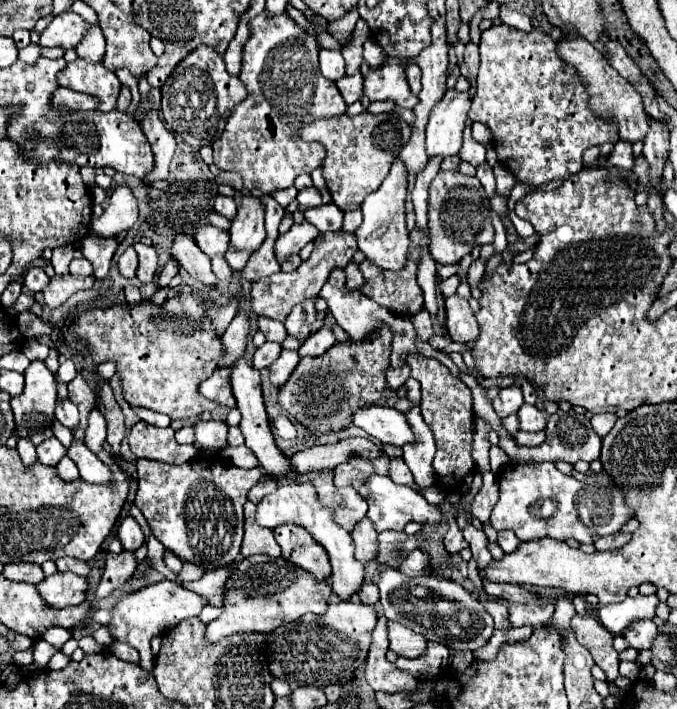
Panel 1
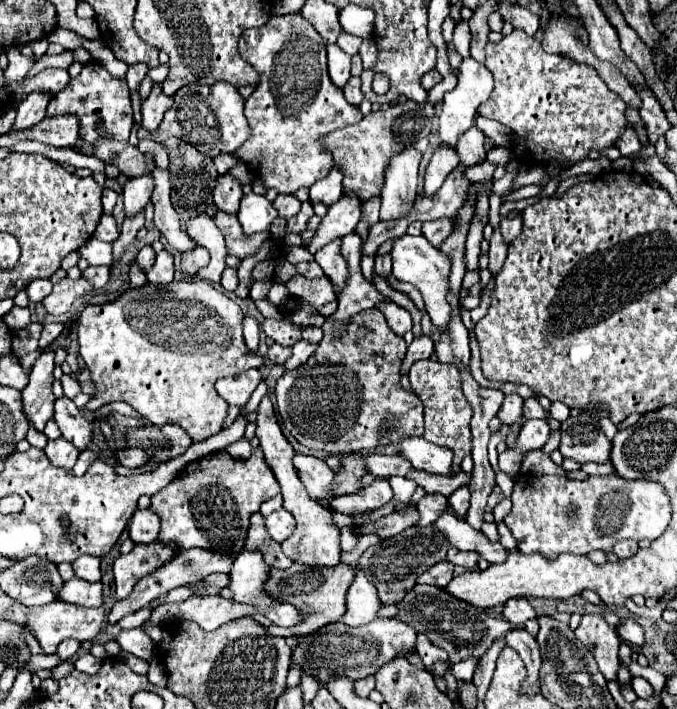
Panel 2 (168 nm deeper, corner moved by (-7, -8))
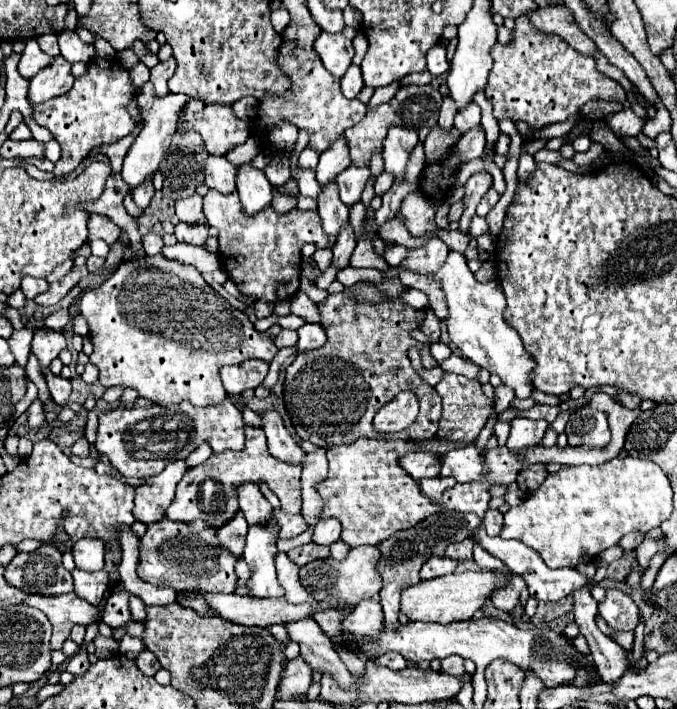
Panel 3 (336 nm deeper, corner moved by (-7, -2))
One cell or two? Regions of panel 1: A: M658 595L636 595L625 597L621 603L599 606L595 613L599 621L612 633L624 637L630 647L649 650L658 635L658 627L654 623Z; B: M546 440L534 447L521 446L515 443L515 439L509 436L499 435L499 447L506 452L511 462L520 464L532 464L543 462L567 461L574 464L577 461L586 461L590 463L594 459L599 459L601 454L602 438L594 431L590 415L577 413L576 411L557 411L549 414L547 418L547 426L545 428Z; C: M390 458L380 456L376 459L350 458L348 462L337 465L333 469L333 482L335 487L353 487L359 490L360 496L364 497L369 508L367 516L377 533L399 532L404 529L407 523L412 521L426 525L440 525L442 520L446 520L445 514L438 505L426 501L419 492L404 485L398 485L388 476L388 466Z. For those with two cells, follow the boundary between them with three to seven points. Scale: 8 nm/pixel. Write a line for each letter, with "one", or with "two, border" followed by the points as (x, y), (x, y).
A: two, border (651, 619), (639, 618), (633, 621), (621, 635)
B: one
C: two, border (387, 475), (372, 474), (360, 489)

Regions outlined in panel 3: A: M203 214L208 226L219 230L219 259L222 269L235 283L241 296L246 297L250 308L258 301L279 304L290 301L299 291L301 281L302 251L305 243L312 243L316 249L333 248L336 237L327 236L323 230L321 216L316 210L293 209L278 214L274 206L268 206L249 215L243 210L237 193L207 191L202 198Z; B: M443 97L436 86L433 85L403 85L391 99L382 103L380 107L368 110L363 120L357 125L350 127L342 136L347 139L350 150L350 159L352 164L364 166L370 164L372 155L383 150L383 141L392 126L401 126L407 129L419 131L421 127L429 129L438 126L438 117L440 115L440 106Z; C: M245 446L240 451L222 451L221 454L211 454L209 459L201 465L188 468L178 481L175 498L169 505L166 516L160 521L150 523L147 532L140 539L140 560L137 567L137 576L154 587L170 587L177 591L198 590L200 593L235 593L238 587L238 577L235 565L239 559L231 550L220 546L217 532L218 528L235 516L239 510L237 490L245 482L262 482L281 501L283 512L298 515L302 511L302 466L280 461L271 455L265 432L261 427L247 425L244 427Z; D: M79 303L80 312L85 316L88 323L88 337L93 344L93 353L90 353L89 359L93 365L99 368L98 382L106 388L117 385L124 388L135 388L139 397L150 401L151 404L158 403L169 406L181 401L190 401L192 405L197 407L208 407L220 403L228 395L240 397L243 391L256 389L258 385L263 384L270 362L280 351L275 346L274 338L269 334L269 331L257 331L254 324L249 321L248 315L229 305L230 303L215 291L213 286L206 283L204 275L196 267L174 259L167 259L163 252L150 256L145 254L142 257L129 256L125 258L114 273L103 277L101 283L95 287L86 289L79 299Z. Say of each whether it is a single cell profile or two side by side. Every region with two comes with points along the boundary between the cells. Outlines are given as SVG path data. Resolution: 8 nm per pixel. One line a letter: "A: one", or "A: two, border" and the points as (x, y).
A: one
B: one
C: two, border (165, 516), (173, 520), (184, 521), (201, 518), (217, 528)
D: two, border (269, 362), (261, 358), (249, 358), (237, 364), (223, 366), (218, 372), (227, 395)

